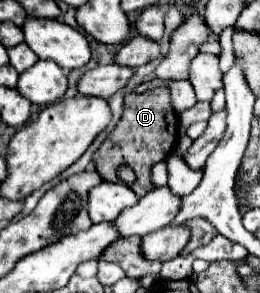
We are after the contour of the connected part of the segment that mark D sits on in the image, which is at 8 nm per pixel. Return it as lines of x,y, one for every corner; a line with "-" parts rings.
157,87
155,91
147,91
143,95
139,93
127,93
125,95
125,111
121,121
115,125
113,135
103,141
103,145
95,151
93,163
101,177
105,181
121,181
117,175
117,169
123,165
129,165
137,179
135,183
129,183
129,187
139,195
147,195
155,185
151,185
151,169
155,163
163,161
165,155
173,151
177,143
177,113
171,105
171,93
167,87

